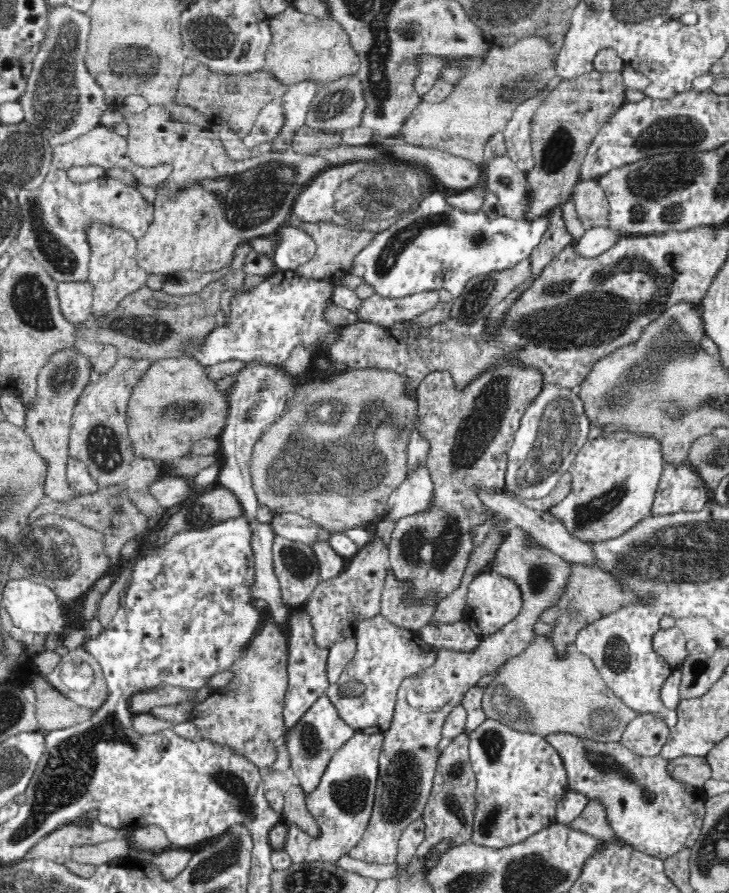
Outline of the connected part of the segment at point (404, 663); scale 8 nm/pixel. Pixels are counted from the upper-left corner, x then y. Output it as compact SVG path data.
M380 613L372 618L364 618L354 630L356 639L356 652L353 660L346 666L342 676L334 684L329 684L325 694L330 702L337 708L342 720L355 730L364 734L378 734L379 731L386 733L394 718L395 702L397 701L397 690L402 681L417 672L429 669L438 660L438 650L426 643L420 634L402 628Z

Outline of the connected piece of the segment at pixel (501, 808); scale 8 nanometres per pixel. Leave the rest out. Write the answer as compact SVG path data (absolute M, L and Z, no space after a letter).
M486 718L474 732L467 732L467 736L470 762L477 777L470 842L502 848L522 842L556 822L558 801L570 787L565 763L544 737L514 730L496 718Z

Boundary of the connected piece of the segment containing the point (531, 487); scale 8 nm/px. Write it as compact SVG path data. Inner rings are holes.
M542 384L538 396L528 404L508 450L505 488L510 494L528 499L542 498L556 488L560 477L572 466L576 452L588 438L590 422L583 406L577 388Z

